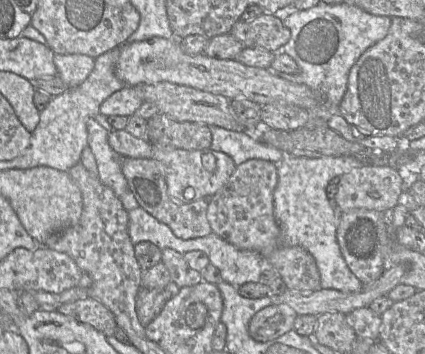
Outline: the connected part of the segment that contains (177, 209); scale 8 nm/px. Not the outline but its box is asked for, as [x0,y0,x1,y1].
[122,158,212,240]

